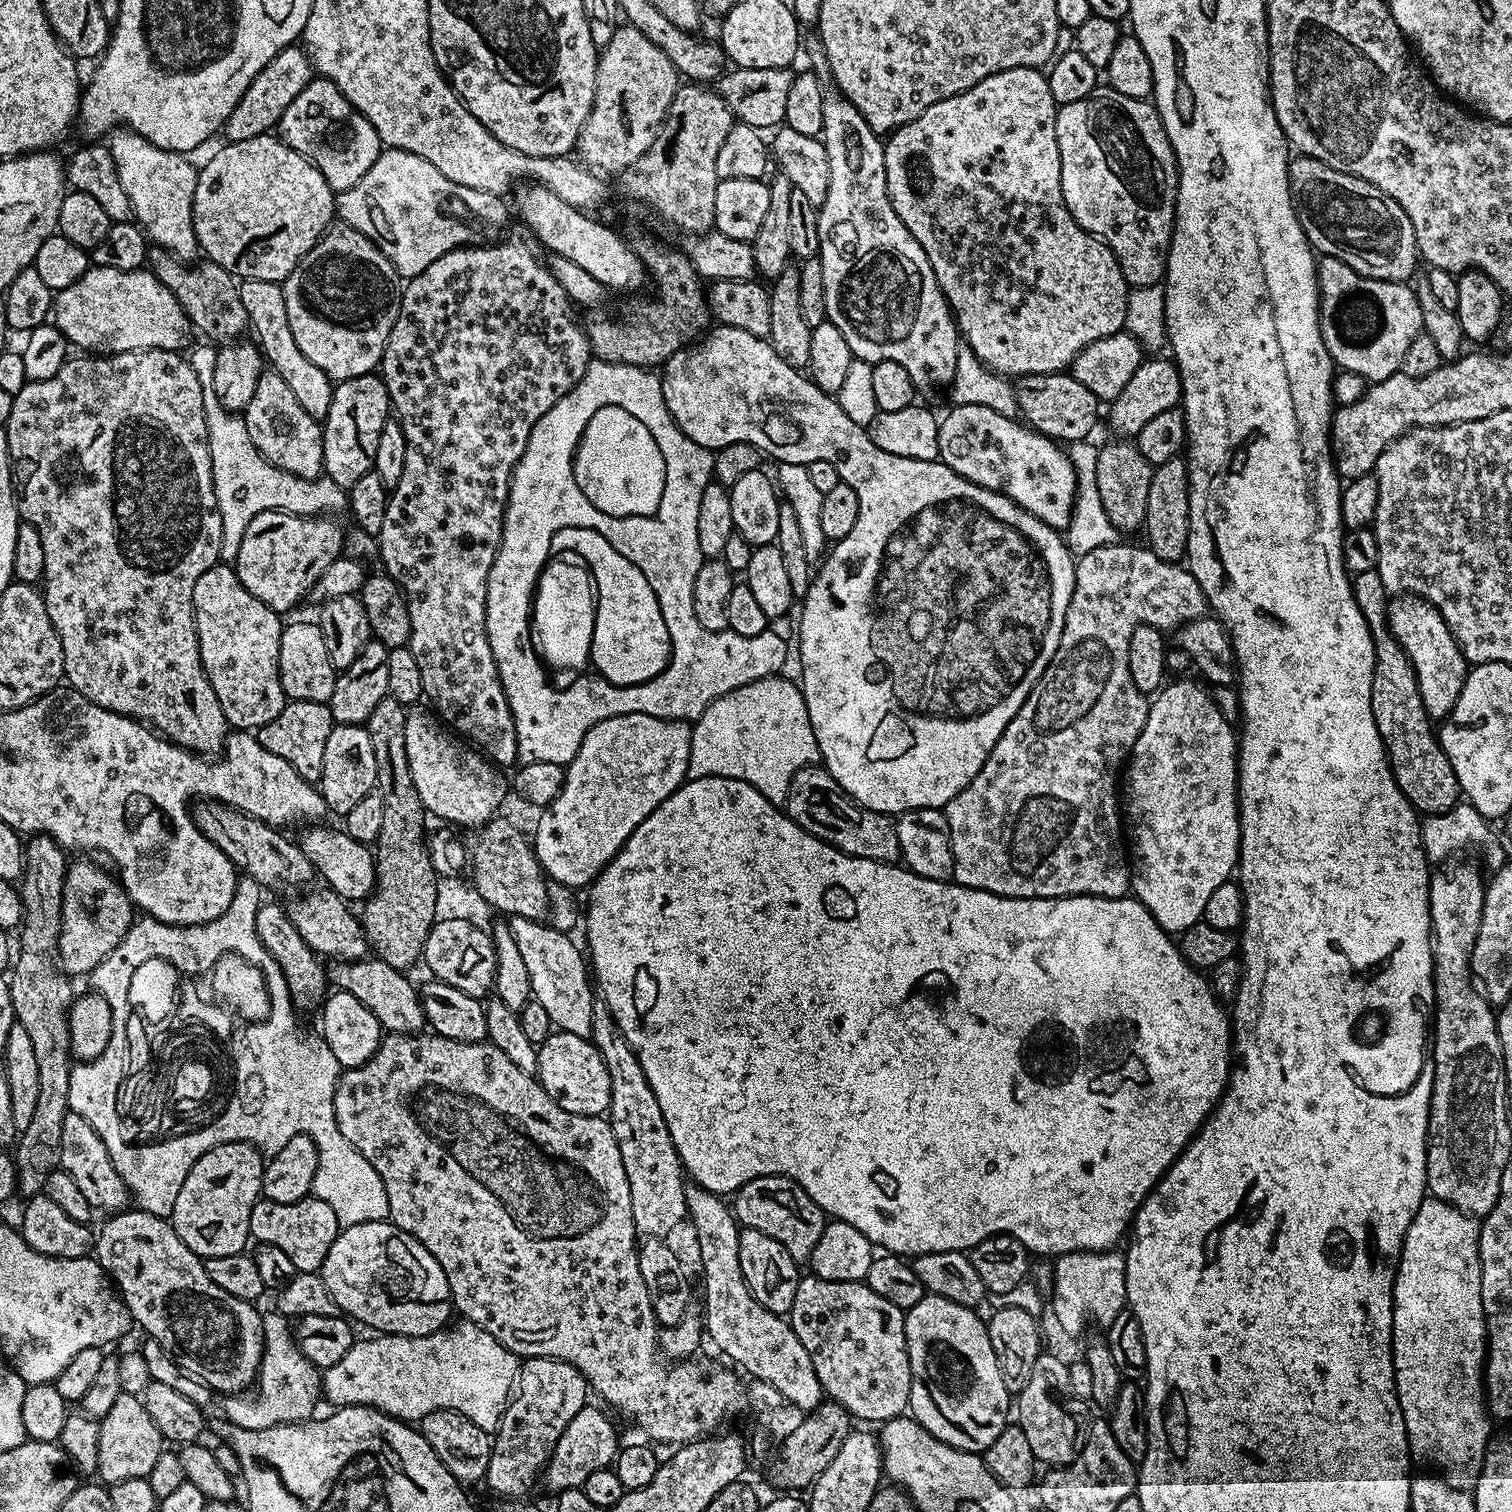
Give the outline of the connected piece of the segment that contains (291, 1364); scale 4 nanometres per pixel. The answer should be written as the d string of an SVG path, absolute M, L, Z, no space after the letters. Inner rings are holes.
M277 1310L261 1315L263 1322L264 1352L257 1376L255 1398L244 1394L228 1394L221 1400L223 1419L243 1429L269 1429L280 1424L303 1423L315 1415L317 1402L323 1391L321 1371L310 1363L296 1344L289 1319Z

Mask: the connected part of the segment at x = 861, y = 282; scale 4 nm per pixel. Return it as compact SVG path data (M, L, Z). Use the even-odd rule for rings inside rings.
M832 94L824 101L824 131L822 139L830 162L830 184L826 186L826 198L819 204L816 217L818 218L818 242L820 243L818 259L822 266L822 283L826 286L826 319L834 326L838 326L838 330L842 330L852 355L857 361L865 360L865 365L868 366L883 360L898 362L910 373L914 386L921 393L928 392L931 388L947 389L956 373L956 350L958 347L956 321L953 317L952 309L948 307L946 298L938 286L936 275L922 250L922 246L918 246L918 242L912 237L910 230L906 230L906 226L898 218L898 214L890 202L888 183L886 182L886 166L884 165L884 144L881 137L868 125L866 118L862 118L862 114L851 102L845 100L839 94Z

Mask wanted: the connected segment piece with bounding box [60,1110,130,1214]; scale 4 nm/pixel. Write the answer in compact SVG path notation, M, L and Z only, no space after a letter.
M71 1110L68 1111L62 1122L60 1168L66 1174L70 1174L70 1178L74 1178L74 1183L81 1188L86 1202L90 1202L90 1206L94 1210L100 1211L101 1208L104 1214L115 1214L127 1205L124 1203L129 1203L128 1187L126 1182L122 1182L118 1170L114 1170L114 1162L110 1162L106 1142L102 1142L102 1138L98 1138L94 1126L90 1126L90 1122L86 1122L86 1118L82 1118Z

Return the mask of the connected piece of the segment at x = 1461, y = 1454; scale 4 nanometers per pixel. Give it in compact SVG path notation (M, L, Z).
M1429 1195L1418 1206L1410 1226L1406 1230L1404 1248L1400 1251L1400 1263L1396 1266L1396 1281L1392 1287L1392 1361L1396 1371L1396 1393L1402 1406L1402 1418L1408 1431L1408 1446L1413 1457L1421 1456L1433 1464L1435 1471L1452 1488L1461 1490L1475 1489L1480 1471L1484 1465L1484 1456L1490 1447L1488 1435L1492 1432L1493 1421L1486 1411L1484 1395L1484 1366L1486 1363L1486 1341L1488 1327L1484 1325L1482 1310L1482 1274L1480 1273L1480 1225L1477 1217L1466 1212L1459 1212L1454 1206L1439 1200L1437 1196Z

